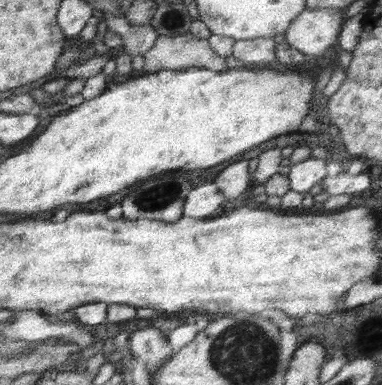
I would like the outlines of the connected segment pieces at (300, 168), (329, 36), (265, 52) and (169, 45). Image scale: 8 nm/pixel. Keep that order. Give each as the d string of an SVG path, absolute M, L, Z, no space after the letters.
M309 157L296 165L290 164L284 171L290 179L291 189L301 193L308 192L326 176L327 162L326 159Z
M306 9L286 32L285 41L304 54L320 54L328 50L340 34L342 10Z
M272 37L237 39L234 56L242 60L246 67L271 69L278 64L276 48L276 42Z
M192 32L175 37L161 35L145 58L147 74L194 67L219 71L228 69L226 57L214 50L209 39L197 37Z

